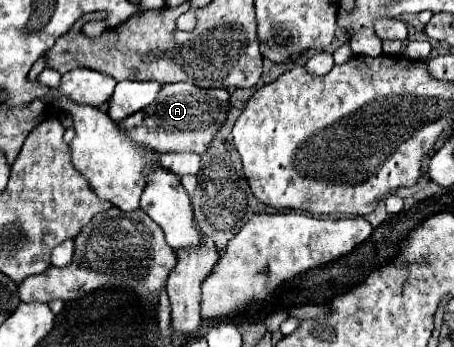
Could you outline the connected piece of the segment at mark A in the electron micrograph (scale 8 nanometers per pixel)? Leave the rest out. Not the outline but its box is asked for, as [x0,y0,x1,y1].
[117,84,227,154]

